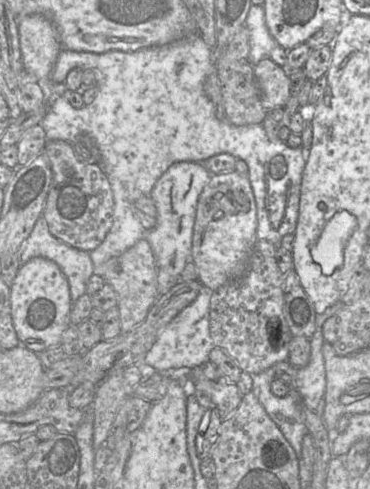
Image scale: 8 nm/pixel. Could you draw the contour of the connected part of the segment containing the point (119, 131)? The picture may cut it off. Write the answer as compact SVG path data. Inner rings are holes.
M198 34L187 35L163 46L141 48L135 51L110 50L104 53L81 52L62 49L54 65L50 80L63 83L73 68L92 69L97 77L97 95L93 102L81 108L74 108L62 94L57 94L48 103L48 111L39 123L46 133L47 140L64 140L77 143L78 136L89 135L99 151L99 164L109 180L114 200L112 225L104 240L93 250L85 251L61 241L53 236L45 218L41 215L29 236L21 244L18 254L20 264L29 259L42 256L58 264L66 276L71 302L84 293L94 267L99 267L112 257L117 257L133 246L138 240L145 239L145 229L134 213L134 201L141 196L150 195L156 181L174 163L181 161L199 162L224 153L229 146L211 147L210 145L247 145L255 146L257 140L251 136L266 134L262 124L235 126L227 120L219 120L215 108L204 91L204 84L210 69L215 65L216 53Z

